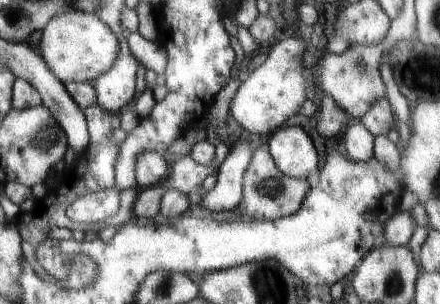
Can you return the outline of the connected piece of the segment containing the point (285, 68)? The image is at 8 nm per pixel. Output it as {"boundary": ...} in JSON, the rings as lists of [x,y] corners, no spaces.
{"boundary":[[[285,38],[272,46],[267,59],[244,80],[230,102],[231,114],[243,129],[253,134],[272,134],[291,116],[297,116],[305,98],[303,52],[307,38]]]}

